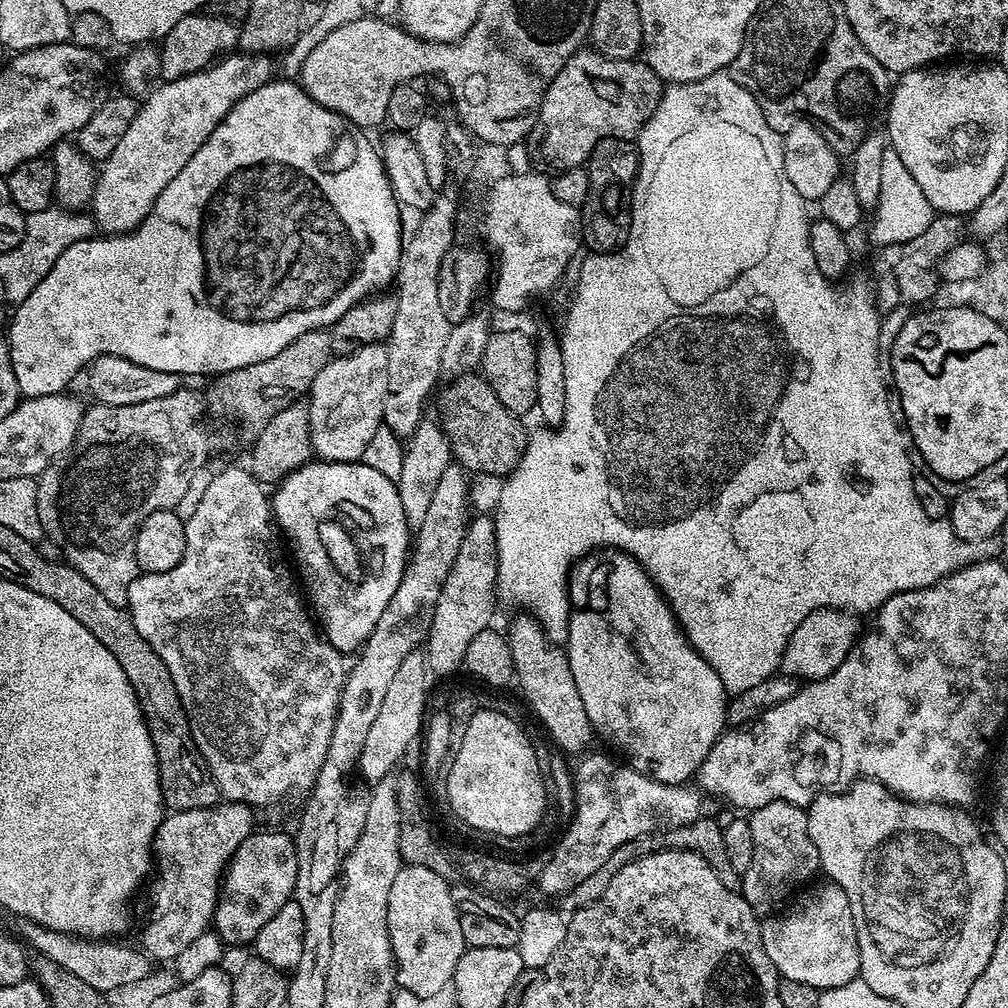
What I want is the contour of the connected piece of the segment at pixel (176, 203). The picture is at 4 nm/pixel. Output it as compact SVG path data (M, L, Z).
M273 78L267 84L258 86L253 92L247 92L226 114L226 118L222 118L222 122L210 134L210 138L206 138L206 142L202 142L202 146L194 154L194 158L190 158L190 162L186 162L186 166L182 166L182 170L178 170L178 178L174 178L174 182L170 182L166 186L166 190L162 190L162 194L158 194L158 202L154 202L148 217L134 231L127 234L104 234L99 237L101 240L89 238L74 242L72 246L62 251L61 256L54 262L46 276L38 282L34 290L31 290L29 297L15 305L13 312L16 313L12 316L12 325L8 328L6 339L14 366L14 378L18 378L21 393L28 398L61 395L67 389L70 378L73 378L77 372L87 369L88 365L99 355L121 356L130 362L138 362L138 366L150 366L150 370L177 372L182 378L208 375L211 377L213 374L223 374L235 368L250 366L254 362L262 362L266 358L274 358L274 354L278 354L278 350L286 350L286 346L290 346L290 342L294 342L294 338L307 332L327 329L336 323L336 320L342 318L351 307L359 304L360 301L369 299L373 294L387 289L395 281L396 271L402 264L402 238L400 242L400 212L402 213L402 208L396 197L392 195L392 187L384 172L384 162L380 158L377 145L371 144L364 136L367 135L361 129L349 124L344 117L336 112L331 112L326 106L314 102L314 98L307 96L295 79L279 80L279 78Z

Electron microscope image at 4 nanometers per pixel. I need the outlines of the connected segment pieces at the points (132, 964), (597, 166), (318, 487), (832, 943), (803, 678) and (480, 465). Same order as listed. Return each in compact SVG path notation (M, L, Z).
M18 918L15 933L41 956L57 962L63 969L75 974L82 982L94 987L99 992L107 994L123 984L138 982L153 972L154 964L147 953L141 949L120 946L108 940L89 940L83 937L71 936L66 932L52 931L42 927L32 920Z
M600 140L588 156L589 176L587 203L582 208L580 230L582 240L593 253L614 252L628 241L628 227L632 221L630 197L640 170L640 157L635 143L626 140Z
M309 462L284 477L273 492L276 493L270 496L272 514L279 531L292 539L290 548L293 553L306 550L314 542L316 536L312 536L312 530L316 520L326 520L326 514L332 516L336 506L338 510L348 510L348 518L352 516L352 524L360 532L360 542L368 542L366 548L386 554L386 558L380 558L380 562L384 562L380 566L384 568L384 574L376 574L378 594L364 596L364 606L340 606L340 602L326 604L326 588L322 588L318 582L318 570L302 573L302 588L307 603L328 643L334 645L341 654L355 653L366 643L374 626L378 626L378 618L382 618L386 602L394 598L394 590L398 590L398 582L404 573L410 551L410 529L402 510L402 498L396 489L396 481L386 478L386 474L378 474L374 466L366 466L362 462Z
M824 882L821 888L811 888L805 896L797 895L781 916L769 915L763 921L760 937L770 962L781 977L817 990L842 986L860 974L858 934L854 930L850 898L846 898L846 890L831 882Z
M823 608L814 614L810 614L796 627L794 634L790 638L790 642L786 646L786 650L780 659L779 671L783 675L791 676L800 682L811 682L813 680L821 680L826 678L835 670L842 661L852 652L852 647L856 645L857 640L862 635L862 627L855 615L847 610L839 608Z
M460 374L455 377L452 389L444 396L444 420L442 427L448 436L448 445L452 448L453 457L458 458L461 468L469 473L481 472L484 476L507 477L509 472L513 472L516 463L524 452L526 443L526 431L520 423L521 417L516 416L502 402L498 402L498 394L490 390L488 383L484 381L480 374Z

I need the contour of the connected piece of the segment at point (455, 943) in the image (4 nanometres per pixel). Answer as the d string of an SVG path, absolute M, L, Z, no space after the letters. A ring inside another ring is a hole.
M404 864L394 874L388 899L388 933L392 943L394 980L410 994L427 998L436 996L452 982L458 958L466 951L460 925L460 912L449 881L426 866Z

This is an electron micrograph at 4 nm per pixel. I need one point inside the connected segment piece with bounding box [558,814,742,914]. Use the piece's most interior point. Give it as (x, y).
(704, 835)

